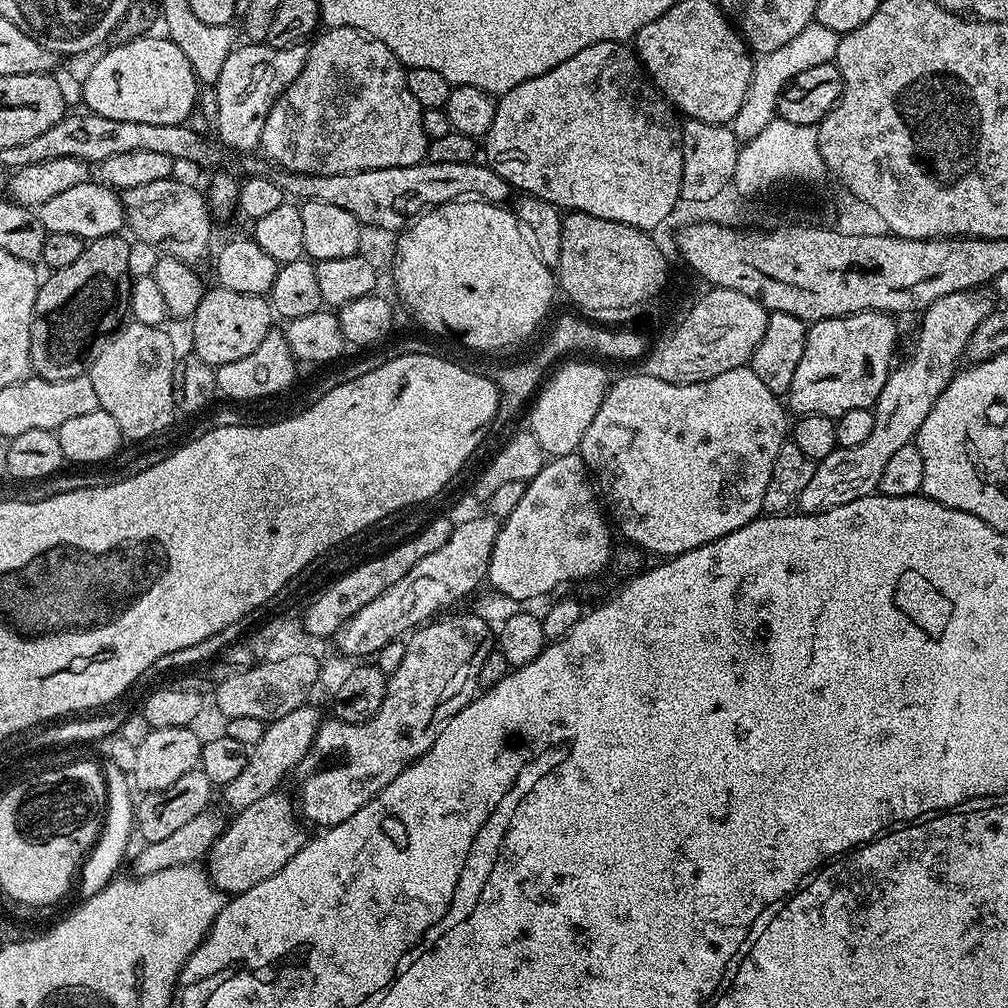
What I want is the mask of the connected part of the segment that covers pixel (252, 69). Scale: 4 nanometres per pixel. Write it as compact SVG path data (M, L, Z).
M244 42L241 48L240 45L233 47L214 86L219 143L236 152L248 152L259 147L264 119L268 117L272 103L292 84L308 57L308 44L304 42L268 52L252 52L251 47L253 45L248 42Z

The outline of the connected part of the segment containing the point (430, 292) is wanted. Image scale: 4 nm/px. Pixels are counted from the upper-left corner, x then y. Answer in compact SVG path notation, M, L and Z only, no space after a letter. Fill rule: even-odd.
M465 198L462 200L452 200L448 204L440 204L437 208L429 208L423 216L416 217L407 228L403 229L396 237L396 260L393 262L392 276L395 280L395 295L400 296L400 300L412 311L412 316L424 328L429 328L432 332L449 332L452 336L457 336L468 348L481 348L488 352L491 348L508 348L511 344L516 344L519 340L524 340L540 323L544 320L544 315L548 312L548 307L552 304L552 295L558 292L558 284L554 279L553 269L548 268L530 250L526 243L526 238L522 238L522 230L518 226L515 215L511 211L507 212L507 207L499 204L488 204L484 200L473 200Z

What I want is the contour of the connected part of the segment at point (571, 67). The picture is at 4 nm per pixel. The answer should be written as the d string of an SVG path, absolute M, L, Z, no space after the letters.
M603 40L597 44L591 44L586 46L586 50L578 50L578 54L574 54L574 58L566 58L566 62L562 62L558 66L554 66L554 70L550 70L546 74L538 74L538 78L530 78L526 82L522 82L518 86L514 86L514 90L503 93L499 97L496 113L494 114L494 122L490 126L487 136L483 137L482 140L482 156L486 161L488 167L495 170L495 172L506 181L506 183L513 189L521 188L521 193L527 194L529 196L536 196L540 200L545 200L551 204L556 205L557 208L561 210L571 210L573 212L585 212L590 214L594 218L606 218L610 222L622 222L626 226L634 226L635 228L642 228L645 230L653 230L672 211L676 208L676 203L681 203L682 197L680 195L680 183L682 182L682 142L680 141L680 130L682 127L681 121L678 119L676 121L676 116L678 117L677 109L673 108L671 104L665 100L664 95L661 94L660 89L652 83L647 72L644 71L644 65L640 63L635 51L627 43L618 40Z

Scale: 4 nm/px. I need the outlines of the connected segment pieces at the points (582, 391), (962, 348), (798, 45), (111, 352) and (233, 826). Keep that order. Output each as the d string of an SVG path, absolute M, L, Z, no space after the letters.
M570 362L554 372L533 399L527 424L545 455L552 458L573 455L579 449L587 427L604 401L610 382L605 370L590 362Z
M973 290L970 292L955 292L946 294L942 298L935 300L929 308L923 309L920 320L920 341L912 348L912 353L904 361L897 363L889 372L886 378L886 386L882 394L874 405L874 430L867 436L866 442L861 442L859 446L846 446L845 448L836 447L826 458L822 458L816 464L814 478L810 478L798 501L798 508L801 513L825 512L834 510L834 506L846 506L846 502L854 502L863 496L873 495L879 489L882 482L882 469L890 463L890 457L897 450L902 450L902 446L915 441L918 430L922 422L926 422L926 414L938 402L942 390L946 390L948 383L958 371L960 356L968 351L970 338L975 336L976 327L994 311L992 304L993 297L987 296L987 291Z
M813 22L802 30L802 34L798 34L798 38L790 38L786 46L773 52L757 55L752 65L752 85L748 88L746 98L730 125L737 141L747 142L758 138L758 134L766 130L768 123L777 119L776 104L780 101L780 95L786 85L798 74L802 74L802 70L810 70L810 66L833 63L840 45L840 38L841 33Z
M135 322L126 324L117 327L95 349L96 357L88 372L88 380L92 383L90 392L98 407L114 418L125 441L148 440L172 424L172 391L178 367L176 344L167 327Z
M277 790L266 794L266 798L258 798L254 806L246 806L246 810L235 813L227 821L222 835L208 849L206 871L221 892L235 894L258 886L258 882L270 878L270 874L278 874L278 870L302 850L306 843L305 825L298 819L293 797L282 793Z

